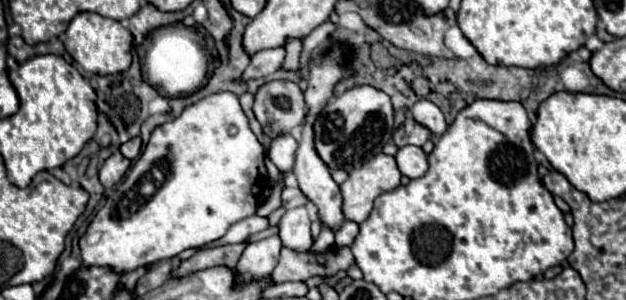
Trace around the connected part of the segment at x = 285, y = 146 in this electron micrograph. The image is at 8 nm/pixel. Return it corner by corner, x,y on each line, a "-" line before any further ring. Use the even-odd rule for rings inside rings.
290,133
278,135
276,139
272,139
270,149
268,149
268,157
272,159
272,163
280,169
280,172
287,173
285,180
287,187
298,187
296,177
292,173
296,149
298,149
298,143
296,143
294,135
290,135

